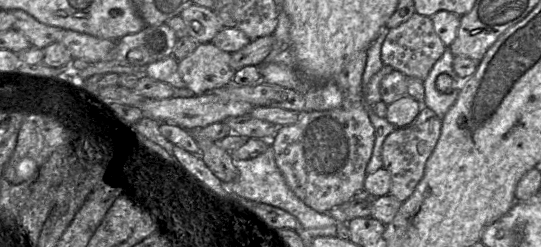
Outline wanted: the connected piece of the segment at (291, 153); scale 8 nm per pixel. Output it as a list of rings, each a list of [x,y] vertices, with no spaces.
[[[367,49],[355,53],[334,79],[344,95],[344,105],[341,108],[299,113],[300,118],[296,123],[279,127],[270,140],[276,164],[288,187],[307,206],[320,213],[327,213],[332,208],[353,200],[357,192],[364,190],[366,167],[375,142],[375,129],[369,119],[363,96],[362,76],[366,61]]]

